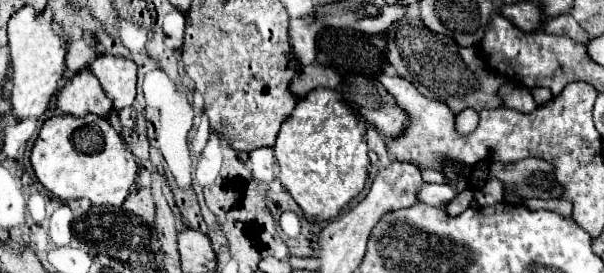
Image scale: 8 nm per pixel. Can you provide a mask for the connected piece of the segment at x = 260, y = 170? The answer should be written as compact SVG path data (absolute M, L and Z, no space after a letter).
M269 147L255 149L253 153L249 153L249 159L251 159L251 165L253 165L253 177L261 183L271 183L273 165L275 165L273 149L269 149Z

